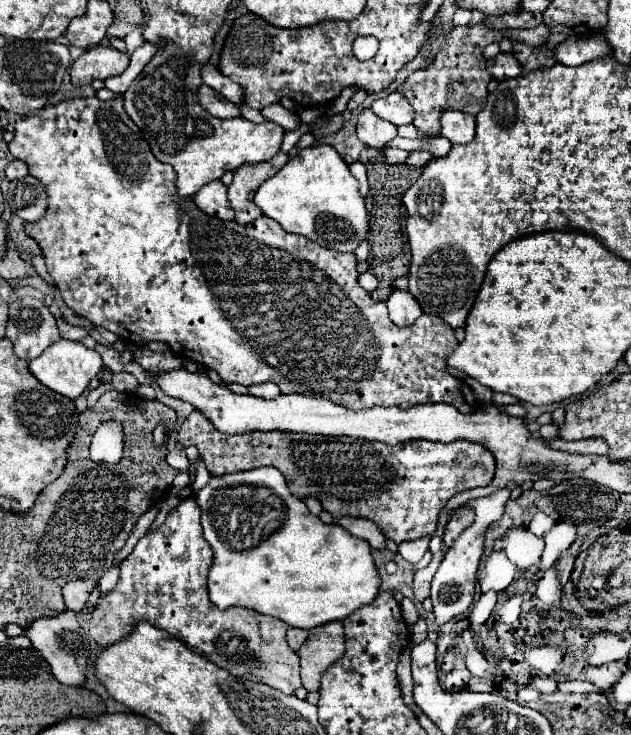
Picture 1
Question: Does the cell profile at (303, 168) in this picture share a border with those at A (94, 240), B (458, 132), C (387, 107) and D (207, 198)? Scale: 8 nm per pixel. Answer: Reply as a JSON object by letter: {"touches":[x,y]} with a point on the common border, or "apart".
{"A":{"touches":[305,236]},"B":"apart","C":"apart","D":"apart"}

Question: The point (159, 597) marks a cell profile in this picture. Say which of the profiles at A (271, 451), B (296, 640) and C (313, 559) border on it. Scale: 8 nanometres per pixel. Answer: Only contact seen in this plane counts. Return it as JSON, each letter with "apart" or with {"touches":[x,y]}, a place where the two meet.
{"A":"apart","B":{"touches":[288,643]},"C":{"touches":[207,575]}}

